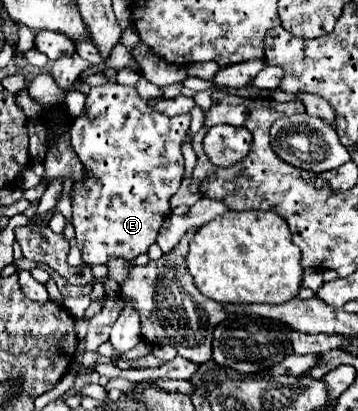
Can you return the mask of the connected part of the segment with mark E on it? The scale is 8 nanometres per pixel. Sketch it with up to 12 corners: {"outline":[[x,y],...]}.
{"outline":[[90,89],[70,127],[86,265],[156,243],[190,115]]}

